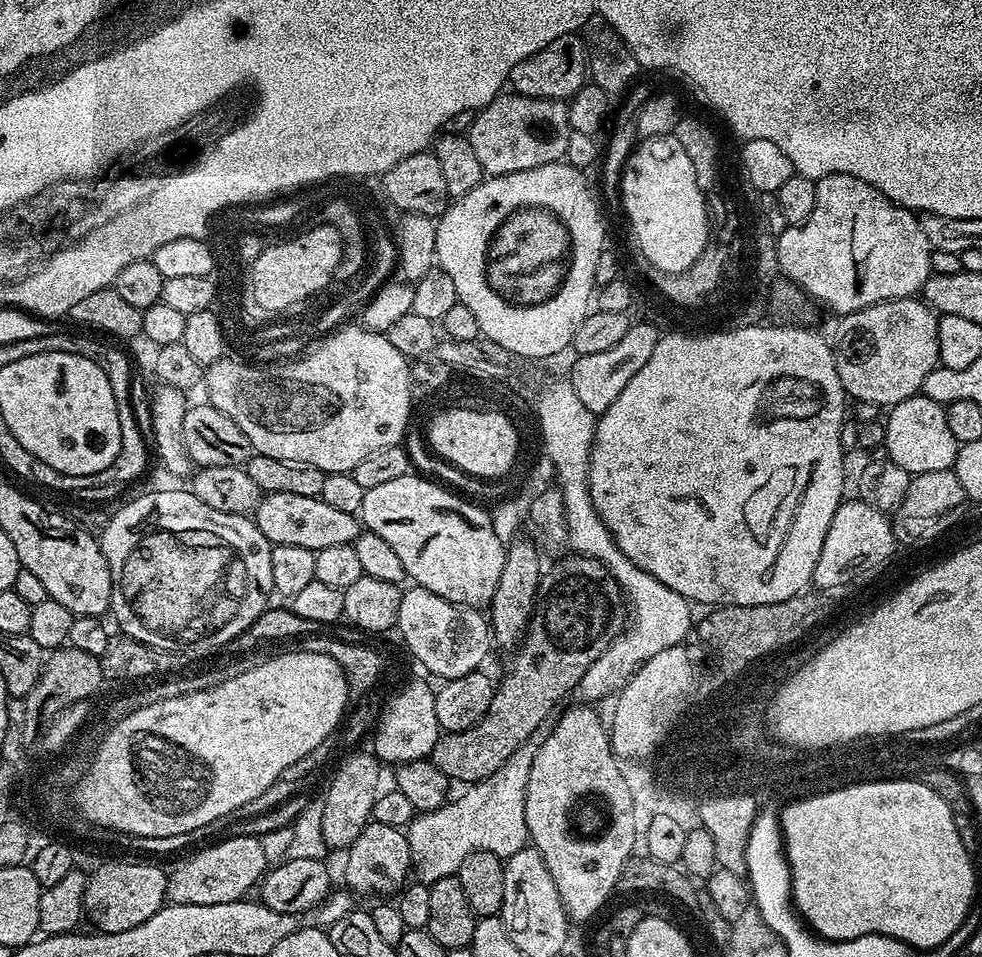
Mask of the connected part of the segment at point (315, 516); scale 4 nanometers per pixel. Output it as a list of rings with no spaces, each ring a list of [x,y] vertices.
[[[274,494],[261,495],[260,504],[254,513],[258,530],[273,545],[306,546],[316,553],[326,546],[342,546],[351,544],[362,531],[362,524],[356,516],[345,514],[343,510],[334,510],[319,496],[306,494]]]

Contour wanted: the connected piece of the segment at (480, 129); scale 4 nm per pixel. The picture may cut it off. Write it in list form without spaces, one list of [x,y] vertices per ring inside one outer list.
[[[501,94],[479,109],[471,120],[466,135],[478,162],[482,162],[485,177],[534,170],[534,166],[563,161],[567,154],[572,127],[568,104],[563,100]]]

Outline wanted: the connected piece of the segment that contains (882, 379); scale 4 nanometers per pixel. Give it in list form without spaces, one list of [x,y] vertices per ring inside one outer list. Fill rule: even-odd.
[[[923,299],[887,300],[881,304],[866,306],[849,316],[841,316],[838,323],[840,325],[836,328],[836,340],[834,339],[838,378],[845,393],[853,401],[881,406],[902,402],[917,395],[924,388],[926,374],[930,374],[940,364],[938,316]]]

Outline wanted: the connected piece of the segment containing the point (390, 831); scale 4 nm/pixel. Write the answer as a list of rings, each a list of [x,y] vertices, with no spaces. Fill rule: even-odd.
[[[377,822],[368,823],[362,830],[362,834],[358,834],[358,838],[346,849],[344,860],[344,880],[349,889],[353,893],[361,892],[364,896],[376,896],[372,898],[388,898],[393,894],[399,893],[405,887],[410,869],[413,867],[412,856],[410,852],[410,842],[407,841],[405,833],[399,827],[394,825],[384,825]]]

